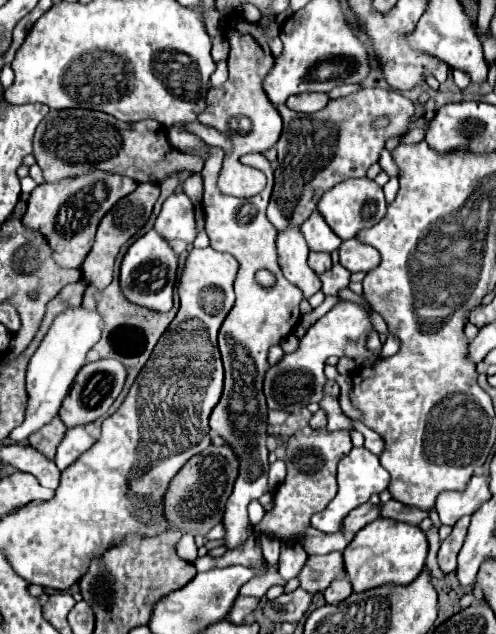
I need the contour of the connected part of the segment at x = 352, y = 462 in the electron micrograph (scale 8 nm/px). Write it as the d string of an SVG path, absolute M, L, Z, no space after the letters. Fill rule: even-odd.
M364 446L362 448L352 448L350 454L346 454L338 464L338 494L322 512L318 512L310 518L312 528L316 528L320 532L340 532L342 518L350 510L354 510L356 506L368 502L368 498L372 494L380 494L382 490L386 490L388 482L390 482L390 474L380 466L380 460L378 460L376 454L366 450Z

